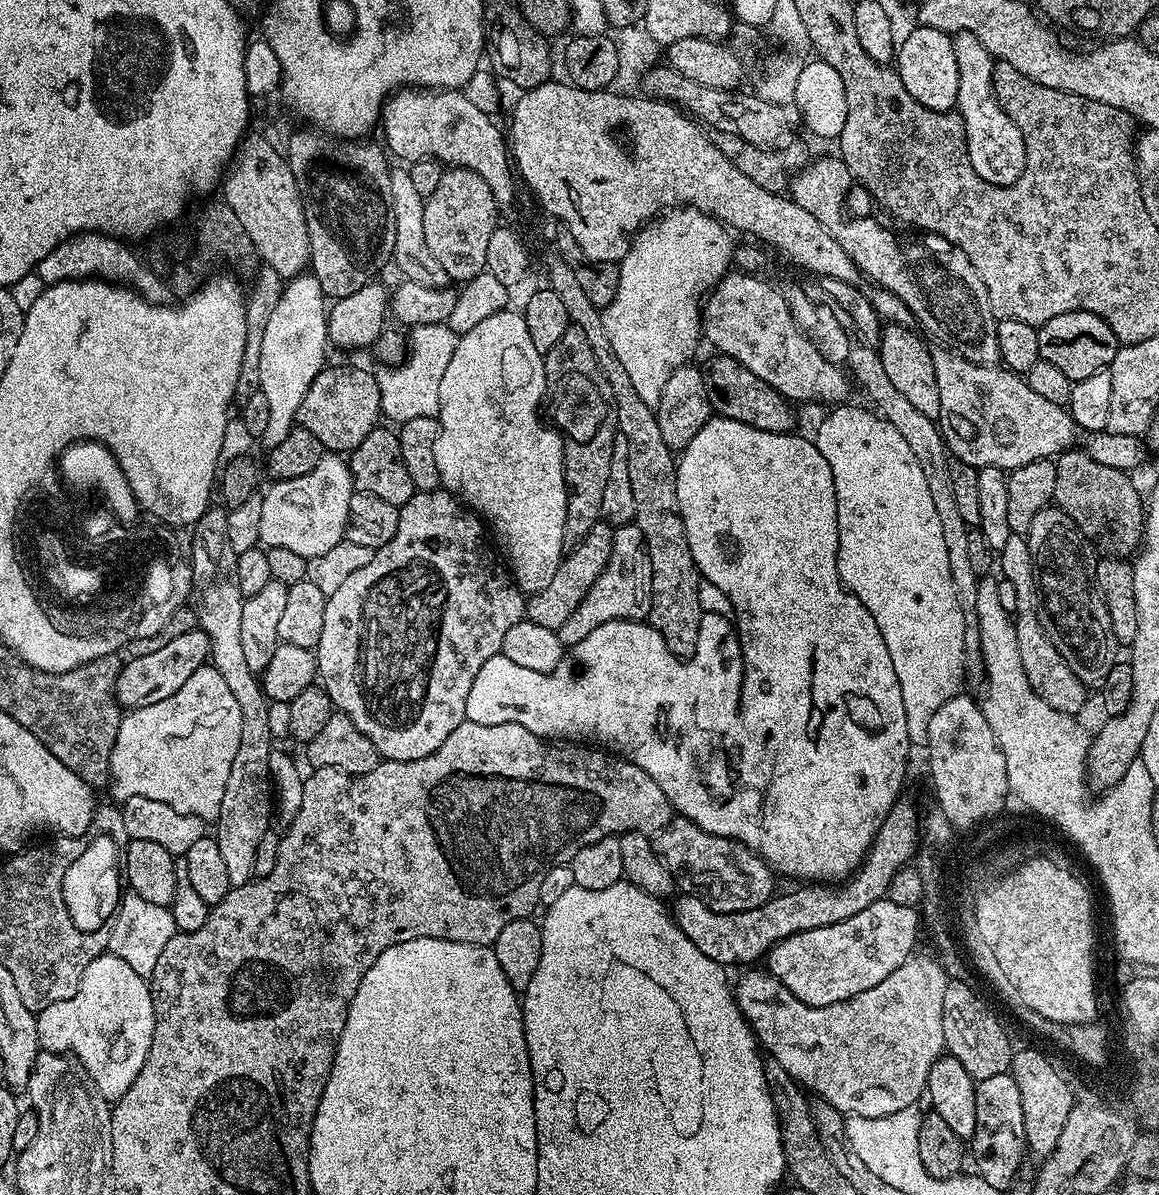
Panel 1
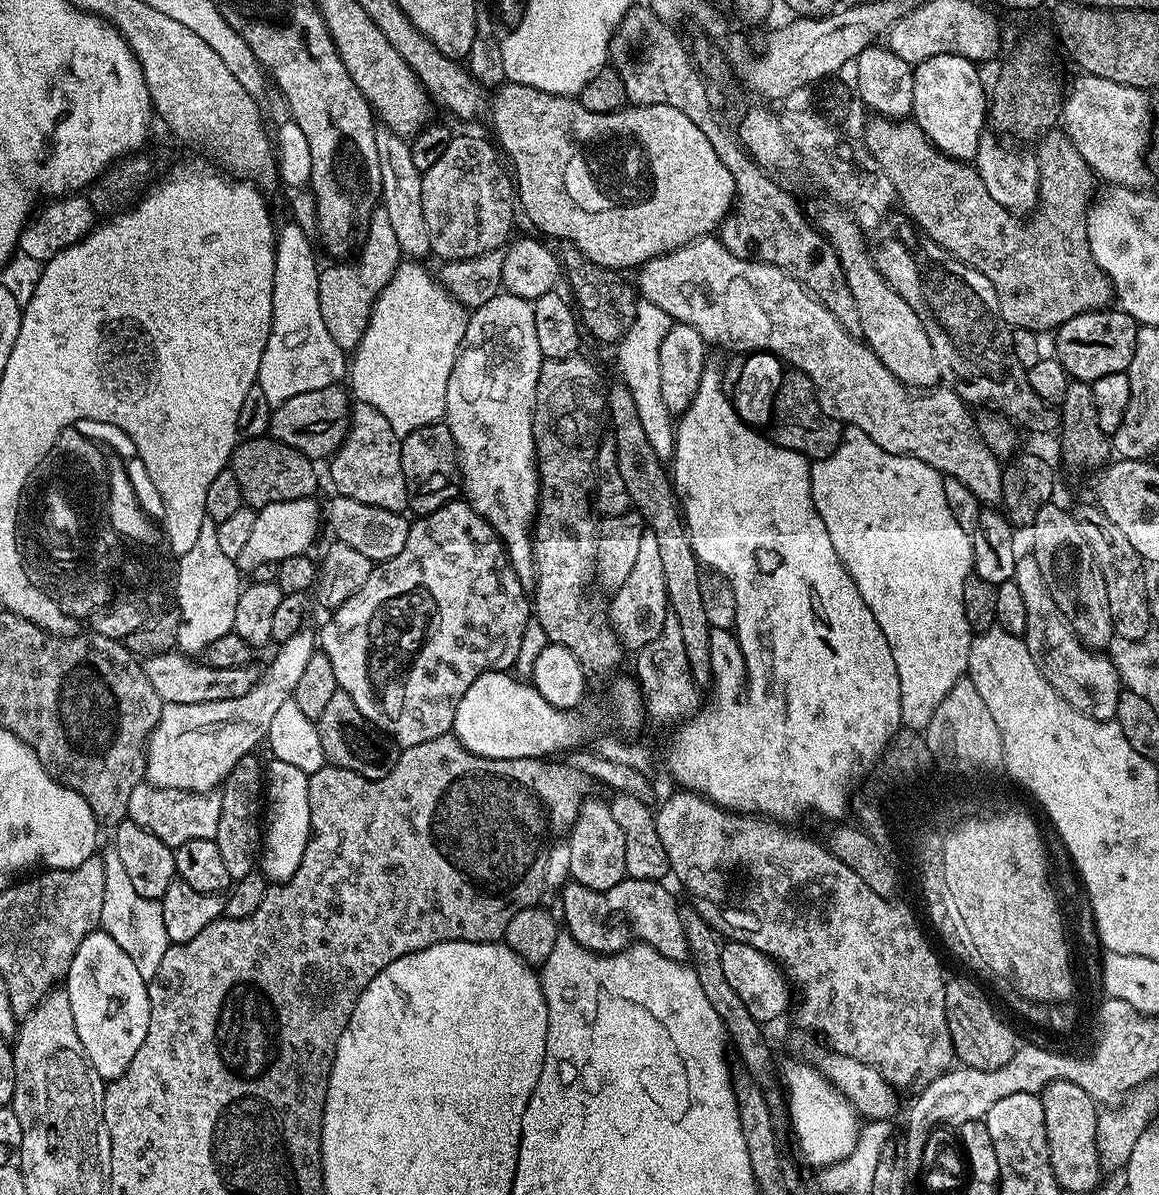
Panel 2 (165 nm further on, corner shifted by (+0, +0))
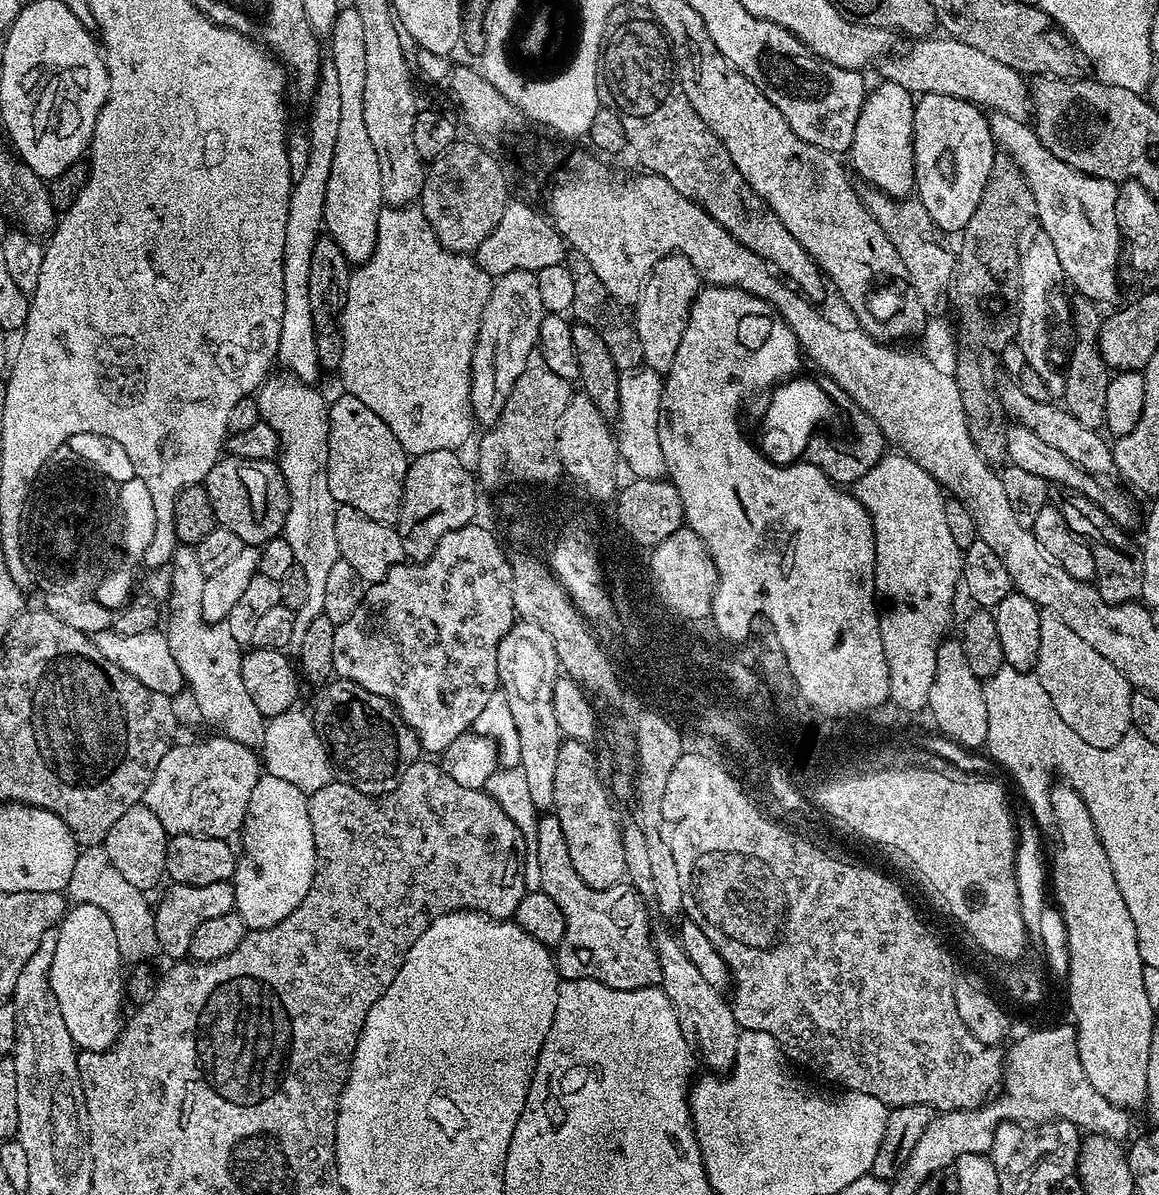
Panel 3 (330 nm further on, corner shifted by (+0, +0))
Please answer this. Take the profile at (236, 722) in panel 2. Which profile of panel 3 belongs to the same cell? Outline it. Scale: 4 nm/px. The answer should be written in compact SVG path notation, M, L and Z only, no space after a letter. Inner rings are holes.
M291 374L283 375L273 375L265 380L255 393L255 398L258 402L261 421L273 428L282 445L278 453L278 465L289 490L289 512L286 514L282 537L286 542L290 542L296 560L295 567L305 571L308 585L310 585L306 602L295 612L292 644L299 646L302 638L306 638L306 630L309 629L310 622L314 622L314 618L324 614L326 582L330 579L330 569L334 567L334 562L341 559L338 550L338 538L334 535L334 514L338 505L336 499L330 494L330 486L328 485L329 401L327 399L324 401L323 394L318 390L319 387L307 384L305 380L300 380L297 376Z

